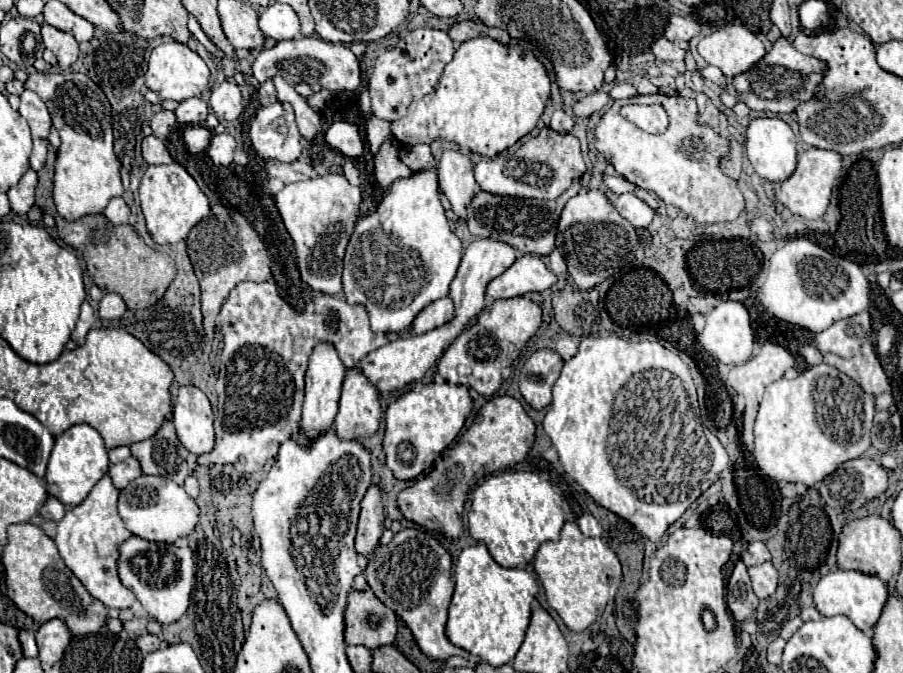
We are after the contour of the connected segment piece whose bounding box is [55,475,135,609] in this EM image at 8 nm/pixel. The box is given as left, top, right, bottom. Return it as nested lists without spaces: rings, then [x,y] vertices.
[[[105,475],[87,495],[81,505],[67,507],[65,517],[57,525],[55,543],[65,565],[73,571],[73,575],[83,583],[93,599],[99,599],[105,607],[129,609],[135,603],[133,591],[121,585],[117,577],[117,545],[129,539],[133,533],[125,529],[119,513],[117,513],[117,497],[119,491],[113,487],[111,477]]]

